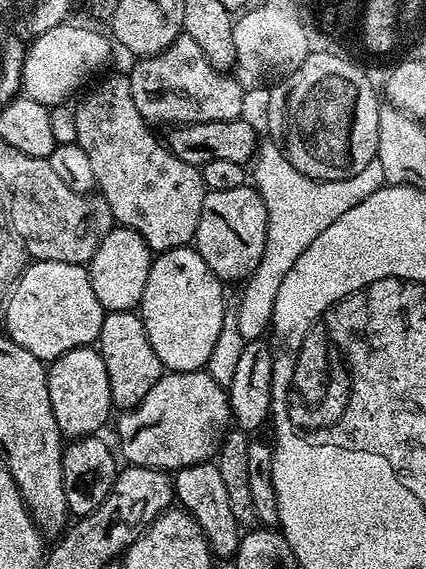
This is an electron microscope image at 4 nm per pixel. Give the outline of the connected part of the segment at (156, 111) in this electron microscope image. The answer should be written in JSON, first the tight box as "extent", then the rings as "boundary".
{"extent":[130,32,244,128],"boundary":[[[181,32],[161,54],[151,54],[149,58],[141,58],[137,66],[130,70],[130,92],[134,96],[134,108],[143,116],[145,122],[157,124],[161,122],[164,128],[175,128],[190,122],[213,122],[214,120],[234,120],[241,117],[244,110],[244,90],[228,72],[218,72],[206,60],[202,48],[190,40],[190,36]]]}

